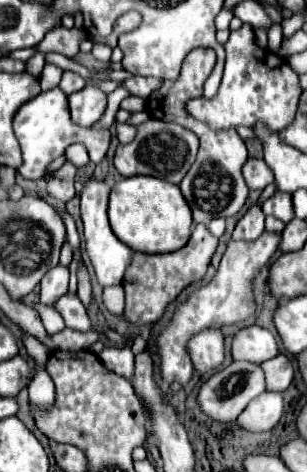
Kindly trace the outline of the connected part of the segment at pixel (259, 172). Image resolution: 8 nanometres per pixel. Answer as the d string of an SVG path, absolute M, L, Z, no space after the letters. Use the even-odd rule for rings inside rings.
M255 157L247 159L247 163L243 165L243 175L245 175L249 189L263 191L269 183L273 183L271 167L267 167L265 159L255 159Z

